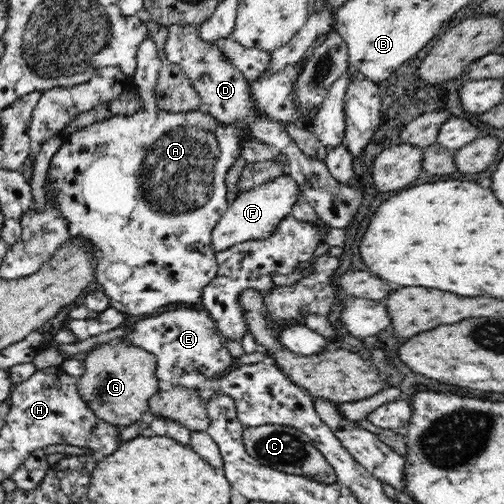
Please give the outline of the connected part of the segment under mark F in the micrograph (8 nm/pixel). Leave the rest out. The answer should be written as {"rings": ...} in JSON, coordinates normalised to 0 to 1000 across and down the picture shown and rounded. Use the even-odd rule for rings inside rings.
{"rings":[[[571,345],[556,347],[540,355],[540,361],[524,363],[512,373],[472,387],[460,405],[448,415],[440,433],[429,440],[417,464],[417,486],[425,508],[448,500],[472,482],[488,482],[492,476],[528,472],[548,456],[548,444],[577,425],[577,413],[599,393],[595,371]]]}

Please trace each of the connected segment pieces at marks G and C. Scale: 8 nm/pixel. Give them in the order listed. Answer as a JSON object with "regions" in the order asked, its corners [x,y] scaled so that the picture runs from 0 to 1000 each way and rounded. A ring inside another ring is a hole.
{"regions":[[[[216,679],[175,700],[165,718],[171,742],[155,752],[153,776],[185,821],[240,849],[278,835],[300,788],[315,778],[310,706],[250,679]]],[[[563,843],[486,847],[480,857],[480,877],[492,903],[526,929],[544,929],[565,940],[597,942],[647,960],[661,960],[669,948],[663,929],[651,921],[643,903],[603,855]]]]}

